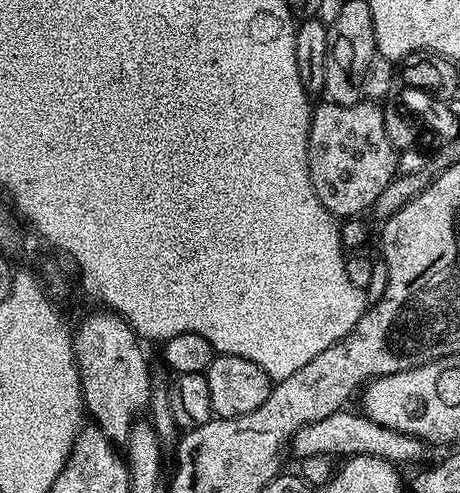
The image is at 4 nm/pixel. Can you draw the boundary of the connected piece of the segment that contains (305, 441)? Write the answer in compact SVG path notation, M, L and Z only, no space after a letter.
M347 412L325 415L325 419L317 419L317 423L309 423L298 429L291 438L290 452L295 452L299 457L339 457L338 459L369 455L392 461L397 467L411 465L414 461L422 459L425 445L419 438L401 431L393 431L389 427L381 427L362 412Z

